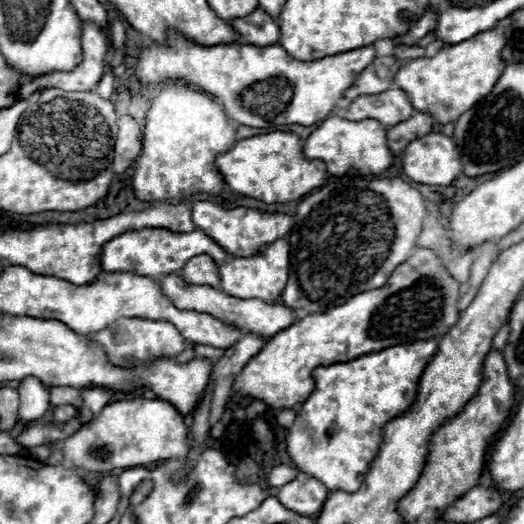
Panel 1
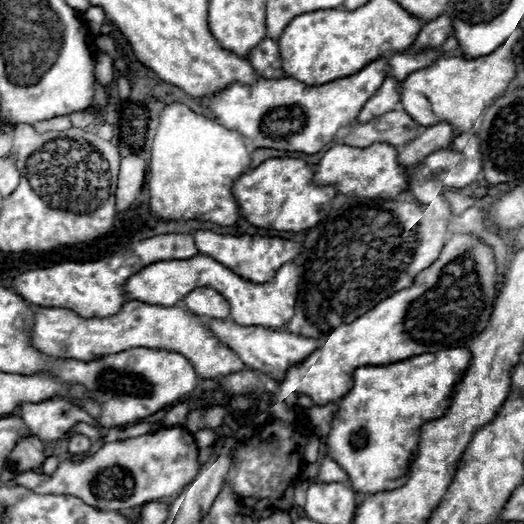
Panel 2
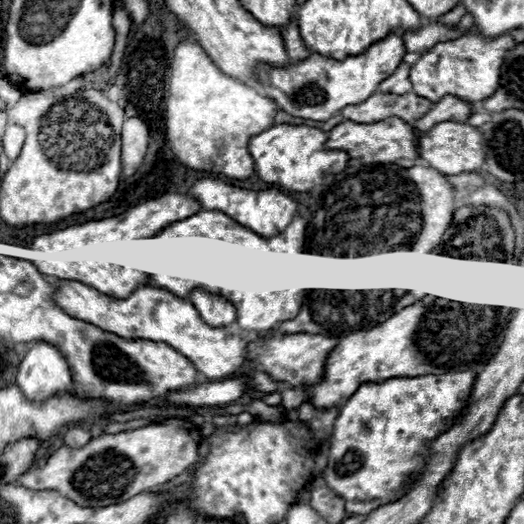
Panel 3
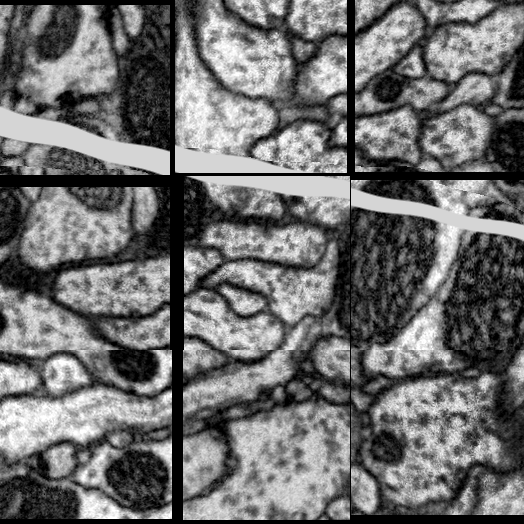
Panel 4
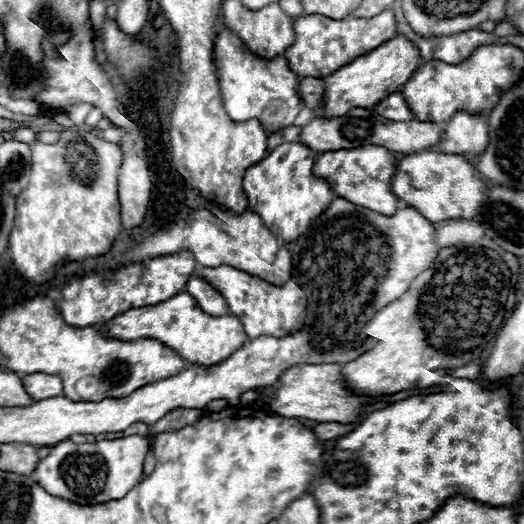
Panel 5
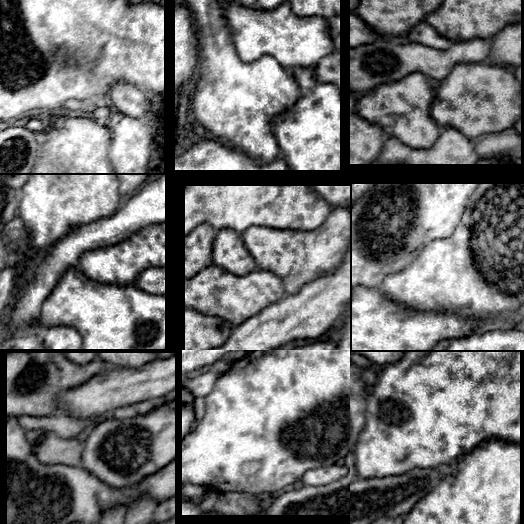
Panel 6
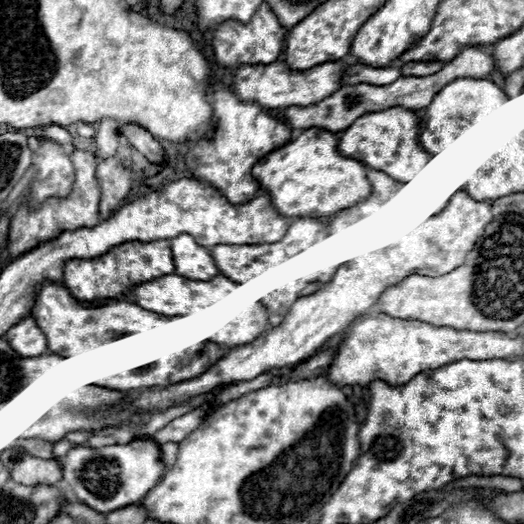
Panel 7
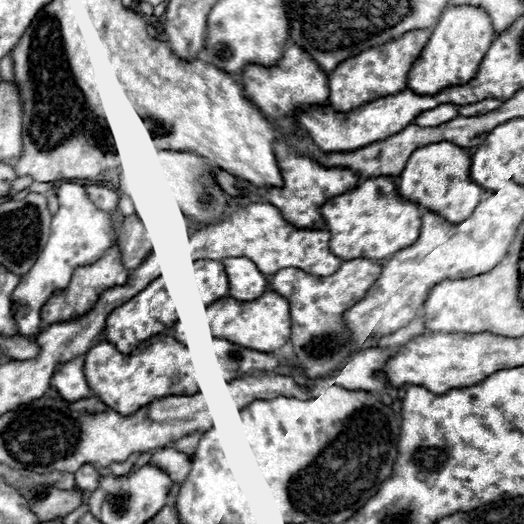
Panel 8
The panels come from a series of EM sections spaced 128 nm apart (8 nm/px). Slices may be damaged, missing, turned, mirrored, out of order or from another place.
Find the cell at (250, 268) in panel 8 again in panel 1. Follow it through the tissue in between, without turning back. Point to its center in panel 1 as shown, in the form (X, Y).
(201, 270)

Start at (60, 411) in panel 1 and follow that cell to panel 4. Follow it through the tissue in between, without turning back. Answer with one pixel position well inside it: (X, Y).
(117, 439)

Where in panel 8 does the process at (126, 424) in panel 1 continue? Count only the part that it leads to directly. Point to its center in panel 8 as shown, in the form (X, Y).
(123, 504)

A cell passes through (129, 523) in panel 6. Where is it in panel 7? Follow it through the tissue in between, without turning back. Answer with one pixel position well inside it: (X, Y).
(125, 523)

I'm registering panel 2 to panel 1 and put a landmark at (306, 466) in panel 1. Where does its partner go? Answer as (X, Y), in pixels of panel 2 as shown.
(333, 472)

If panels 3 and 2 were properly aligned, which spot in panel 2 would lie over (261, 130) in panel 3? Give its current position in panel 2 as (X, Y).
(249, 170)

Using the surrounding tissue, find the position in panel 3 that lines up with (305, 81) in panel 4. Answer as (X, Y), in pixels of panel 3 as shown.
(309, 90)

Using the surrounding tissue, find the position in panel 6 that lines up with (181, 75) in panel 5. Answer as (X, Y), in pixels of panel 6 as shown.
(187, 37)

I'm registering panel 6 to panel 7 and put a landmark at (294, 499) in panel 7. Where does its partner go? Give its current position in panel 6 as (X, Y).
(326, 442)

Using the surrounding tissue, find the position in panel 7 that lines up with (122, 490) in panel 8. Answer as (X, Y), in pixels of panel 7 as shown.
(105, 471)

